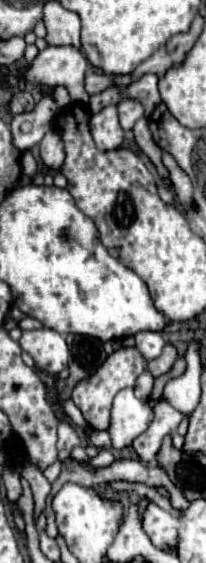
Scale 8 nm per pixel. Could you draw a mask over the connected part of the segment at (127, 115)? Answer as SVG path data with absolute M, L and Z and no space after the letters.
M123 98L119 104L117 104L117 112L119 112L119 124L123 130L131 130L133 124L143 116L143 106L135 100L129 100L129 98Z

